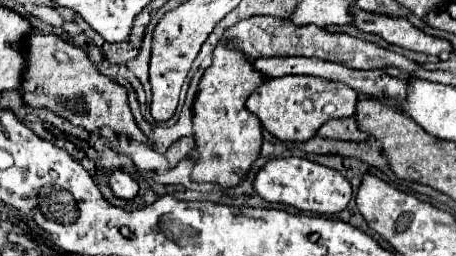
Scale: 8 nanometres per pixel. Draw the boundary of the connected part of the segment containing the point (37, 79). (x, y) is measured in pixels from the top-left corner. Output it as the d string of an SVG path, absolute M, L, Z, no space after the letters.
M35 29L27 33L25 41L27 65L19 91L27 105L45 107L87 131L95 131L97 127L111 127L115 135L123 135L147 145L147 137L143 137L141 129L135 125L133 113L127 105L127 89L117 81L101 75L81 47L67 43L59 35L43 35Z

